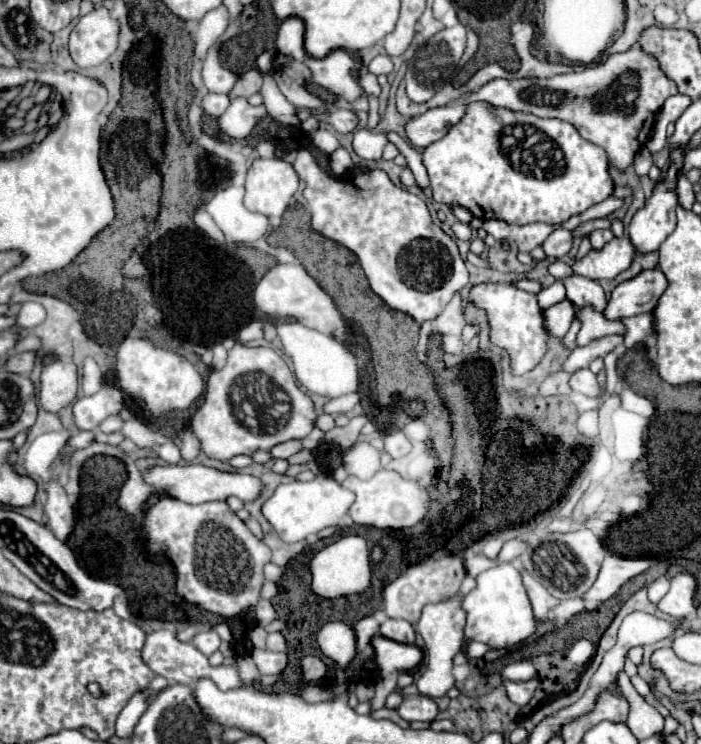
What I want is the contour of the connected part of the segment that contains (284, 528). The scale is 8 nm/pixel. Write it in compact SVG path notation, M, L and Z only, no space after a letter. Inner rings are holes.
M319 474L311 482L289 482L281 484L275 494L263 504L263 516L271 522L275 532L285 542L301 542L313 538L327 526L339 528L345 518L349 518L349 508L353 504L353 492L343 488L333 476Z

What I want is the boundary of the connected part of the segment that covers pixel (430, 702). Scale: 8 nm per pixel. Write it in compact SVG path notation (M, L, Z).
M407 696L403 698L403 704L399 706L399 716L407 722L421 720L421 722L431 722L439 714L439 706L435 704L433 698L427 696Z

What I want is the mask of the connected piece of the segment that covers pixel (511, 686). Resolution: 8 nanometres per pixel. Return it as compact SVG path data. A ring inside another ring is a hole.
M505 680L503 686L505 686L505 690L507 690L507 696L509 696L515 704L525 706L525 704L531 700L535 688L537 688L537 680L527 680L527 682L511 682L511 680Z

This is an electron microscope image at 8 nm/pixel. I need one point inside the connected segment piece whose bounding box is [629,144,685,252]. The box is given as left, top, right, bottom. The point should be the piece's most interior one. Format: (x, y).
(651, 225)

